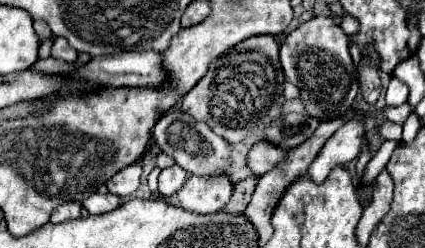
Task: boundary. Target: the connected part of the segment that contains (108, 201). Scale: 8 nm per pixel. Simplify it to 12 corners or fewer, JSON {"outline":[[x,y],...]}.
{"outline":[[94,193],[84,201],[90,215],[120,207],[120,197]]}

